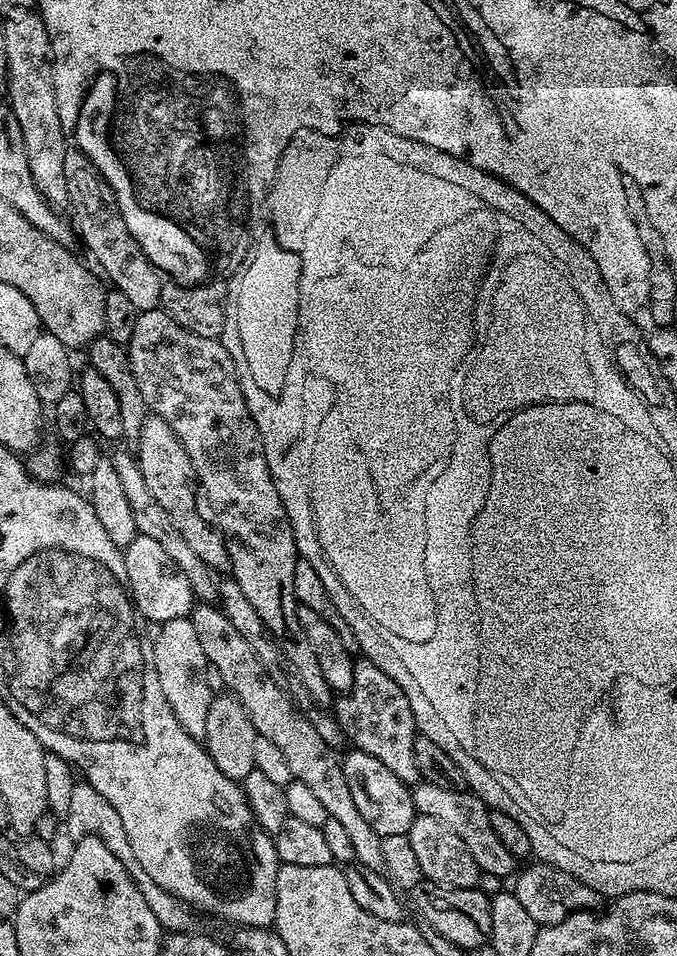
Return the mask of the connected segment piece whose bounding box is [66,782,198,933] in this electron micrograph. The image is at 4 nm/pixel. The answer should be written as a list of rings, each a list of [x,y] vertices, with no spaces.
[[[87,782],[76,783],[74,794],[70,797],[70,814],[66,818],[66,824],[73,841],[82,840],[87,836],[97,836],[99,840],[106,842],[106,846],[110,846],[110,850],[114,850],[114,854],[120,859],[122,866],[126,866],[130,878],[138,886],[146,906],[150,906],[154,918],[158,918],[158,922],[165,930],[169,933],[197,931],[197,913],[183,904],[177,896],[171,896],[169,892],[162,890],[162,886],[158,886],[158,882],[154,882],[154,878],[150,878],[150,874],[142,870],[142,862],[134,858],[130,838],[126,838],[126,829],[122,827],[122,818],[118,818],[118,810],[114,810],[114,806],[110,806],[110,802],[106,802],[106,798],[102,798],[102,794],[94,790],[94,786],[90,786]]]

